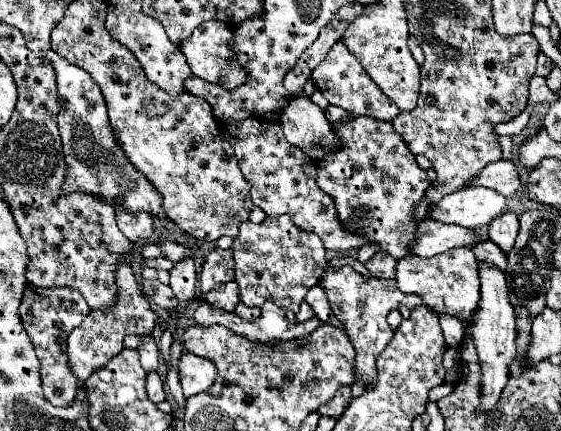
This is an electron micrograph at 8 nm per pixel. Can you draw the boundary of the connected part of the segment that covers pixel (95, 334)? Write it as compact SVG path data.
M120 261L116 267L116 299L108 309L98 309L90 311L70 335L68 335L68 365L72 373L80 379L86 381L98 367L104 367L114 355L122 351L122 341L126 335L140 335L140 333L150 333L156 327L156 313L152 311L148 299L144 297L140 285L134 279L132 267L128 261Z

